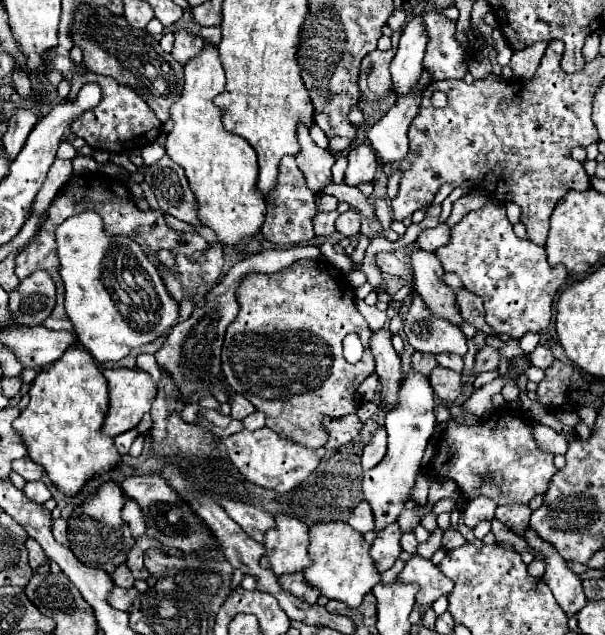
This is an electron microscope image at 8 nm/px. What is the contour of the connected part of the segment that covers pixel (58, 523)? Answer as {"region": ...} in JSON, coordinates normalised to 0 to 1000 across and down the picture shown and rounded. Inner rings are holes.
{"region":[[[106,816],[89,819],[89,825],[86,825],[86,841],[89,841],[89,847],[93,847],[96,854],[109,854],[109,850],[112,850],[109,835],[112,835],[112,822],[109,822]]]}

